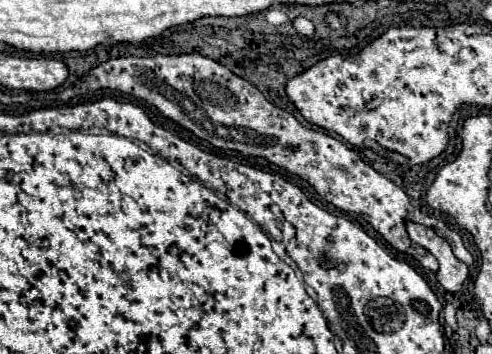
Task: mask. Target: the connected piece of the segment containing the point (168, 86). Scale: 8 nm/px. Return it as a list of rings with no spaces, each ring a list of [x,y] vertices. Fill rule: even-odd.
[[[199,53],[109,59],[97,65],[95,69],[91,69],[73,87],[67,87],[61,93],[53,93],[53,95],[55,99],[67,101],[75,95],[83,95],[97,89],[111,89],[111,91],[121,91],[121,93],[139,97],[159,107],[159,113],[163,117],[179,123],[181,127],[189,129],[199,139],[209,141],[217,149],[239,151],[251,157],[265,157],[273,165],[283,167],[293,175],[299,175],[309,185],[313,185],[315,191],[331,205],[349,213],[369,215],[369,223],[373,225],[375,231],[379,231],[385,237],[389,245],[393,245],[401,253],[411,255],[421,263],[421,267],[429,271],[439,269],[437,281],[447,291],[451,293],[461,291],[463,281],[467,279],[467,265],[473,263],[473,257],[465,249],[461,237],[455,231],[451,231],[443,221],[427,217],[419,209],[415,209],[403,189],[399,189],[381,173],[377,173],[345,143],[331,137],[329,133],[303,127],[293,113],[283,111],[273,103],[269,103],[257,87],[237,77],[217,61],[203,57]],[[405,223],[407,223],[407,231],[405,231]],[[429,227],[433,227],[441,237]]]

